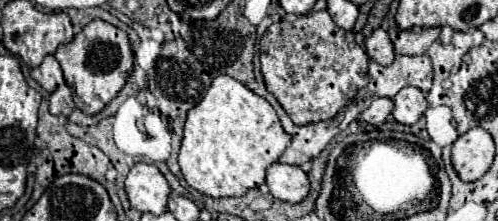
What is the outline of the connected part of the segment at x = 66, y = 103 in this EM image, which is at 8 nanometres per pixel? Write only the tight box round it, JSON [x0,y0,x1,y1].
[49,84,75,116]

